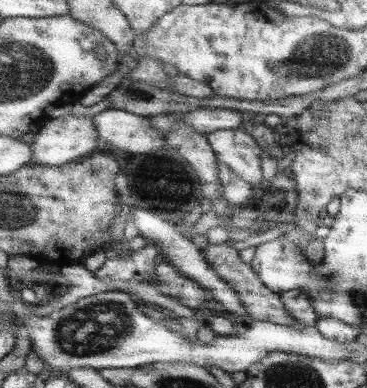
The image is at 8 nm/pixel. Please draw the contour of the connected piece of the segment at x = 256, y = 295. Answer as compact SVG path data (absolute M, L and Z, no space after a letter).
M207 242L206 248L200 248L199 252L206 258L207 264L212 266L218 277L235 291L240 305L247 315L250 316L250 319L253 319L252 321L266 321L276 325L296 327L295 321L286 313L279 294L271 292L265 285L262 285L262 282L256 277L249 264L242 263L238 259L237 250L226 246L225 242L220 244Z

